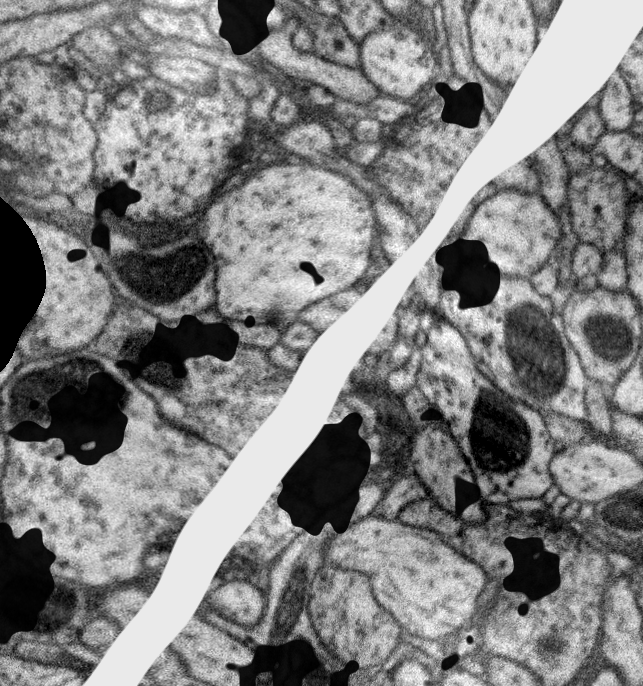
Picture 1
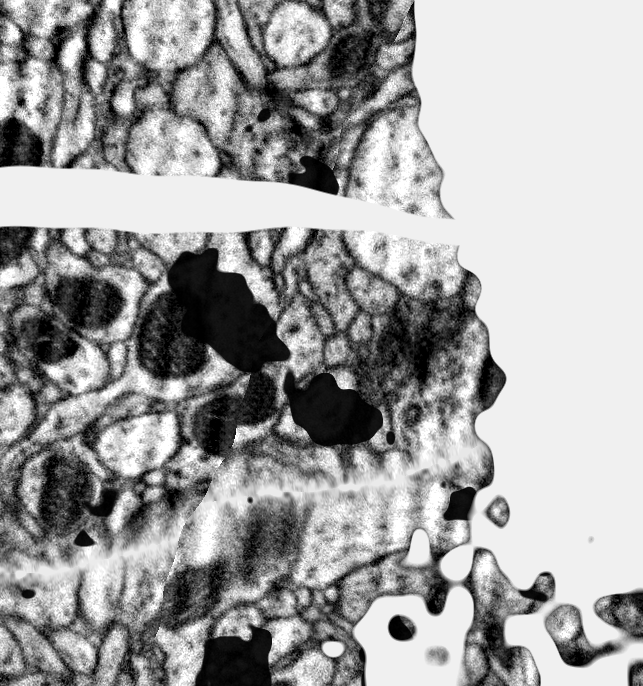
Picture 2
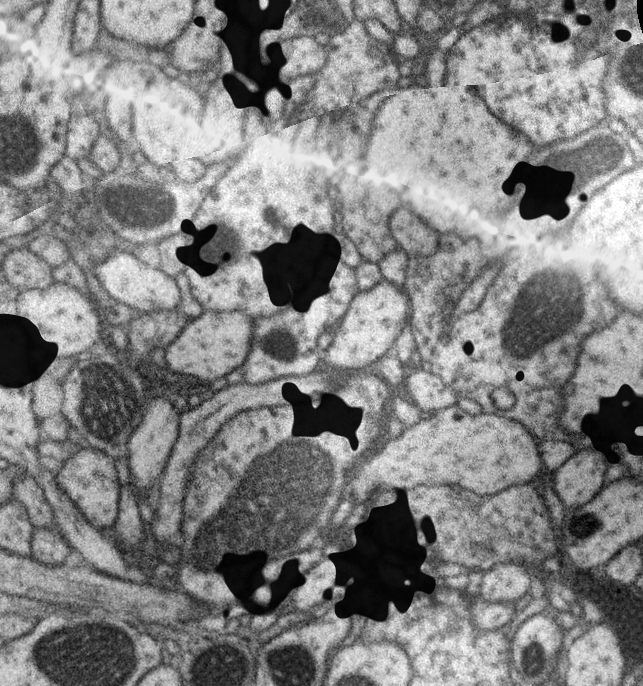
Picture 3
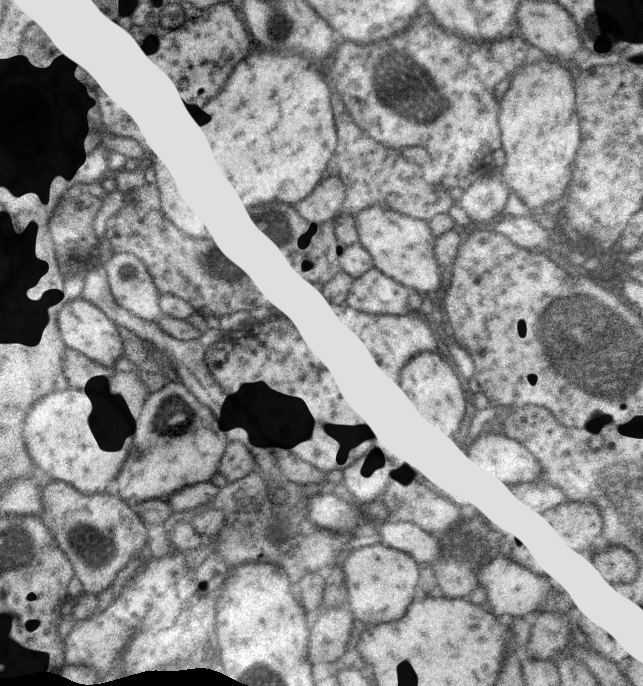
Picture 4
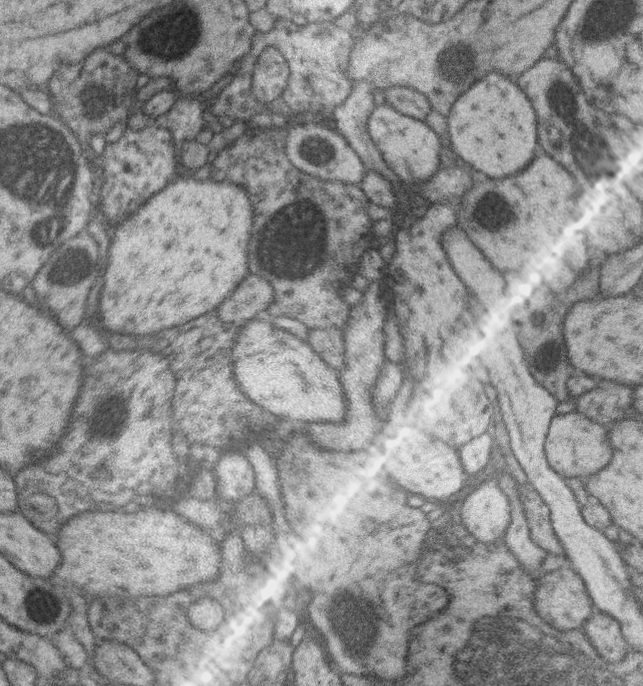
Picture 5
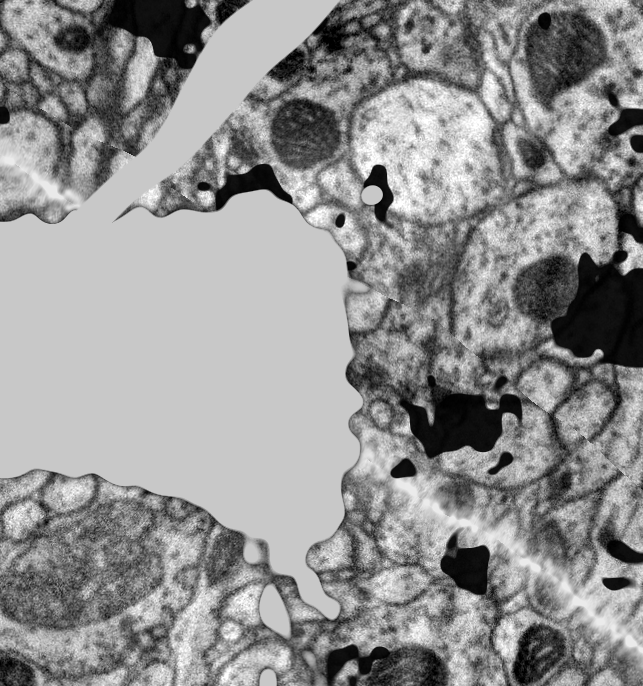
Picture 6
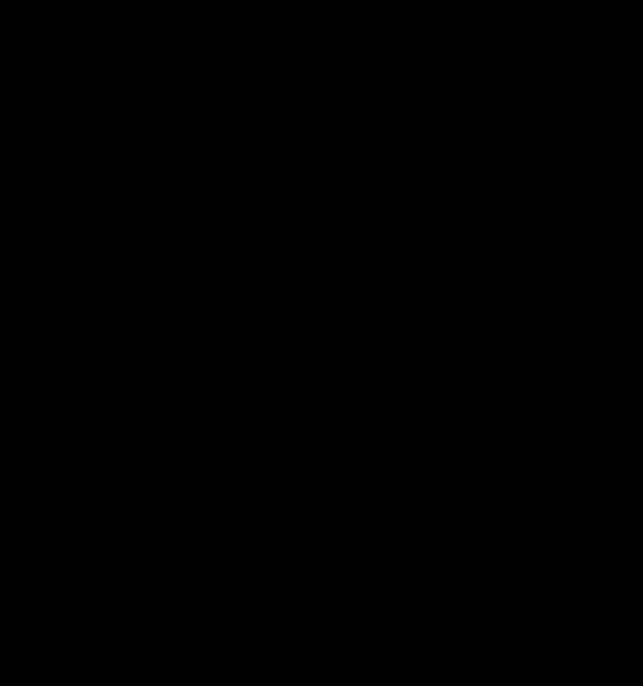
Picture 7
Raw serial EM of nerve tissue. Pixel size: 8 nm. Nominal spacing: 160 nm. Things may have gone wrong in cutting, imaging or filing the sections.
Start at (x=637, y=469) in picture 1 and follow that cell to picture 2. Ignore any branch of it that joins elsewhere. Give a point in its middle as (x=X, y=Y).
(x=133, y=447)

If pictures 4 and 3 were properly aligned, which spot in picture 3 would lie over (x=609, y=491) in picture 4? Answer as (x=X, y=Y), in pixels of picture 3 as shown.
(x=135, y=521)

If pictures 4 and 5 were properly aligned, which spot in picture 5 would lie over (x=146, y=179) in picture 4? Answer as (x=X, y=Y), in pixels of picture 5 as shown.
(x=218, y=155)

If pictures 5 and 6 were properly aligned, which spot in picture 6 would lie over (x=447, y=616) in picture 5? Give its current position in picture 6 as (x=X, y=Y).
(x=150, y=516)

